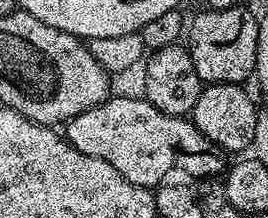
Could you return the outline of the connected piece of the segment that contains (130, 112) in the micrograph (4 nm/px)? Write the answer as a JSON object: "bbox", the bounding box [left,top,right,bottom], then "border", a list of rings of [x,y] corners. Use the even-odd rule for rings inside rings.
{"bbox":[65,96,224,187],"border":[[[136,96],[136,98],[114,98],[112,97],[91,110],[81,112],[77,117],[66,123],[65,137],[67,141],[81,152],[113,164],[113,168],[117,168],[117,172],[121,172],[121,176],[125,176],[125,180],[129,180],[134,186],[158,187],[166,179],[163,177],[174,166],[180,166],[187,173],[184,175],[187,176],[219,176],[224,173],[224,155],[215,143],[210,142],[196,128],[194,122],[183,116],[161,112],[157,108],[153,108],[153,104],[149,104],[139,96]]]}

